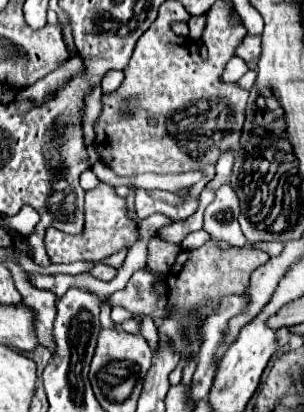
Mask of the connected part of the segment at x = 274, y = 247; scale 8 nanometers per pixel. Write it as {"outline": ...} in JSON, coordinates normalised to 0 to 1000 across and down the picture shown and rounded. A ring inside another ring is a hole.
{"outline":[[[895,585],[836,590],[832,600],[875,612],[888,624],[898,624],[928,612],[934,595],[924,587]]]}

